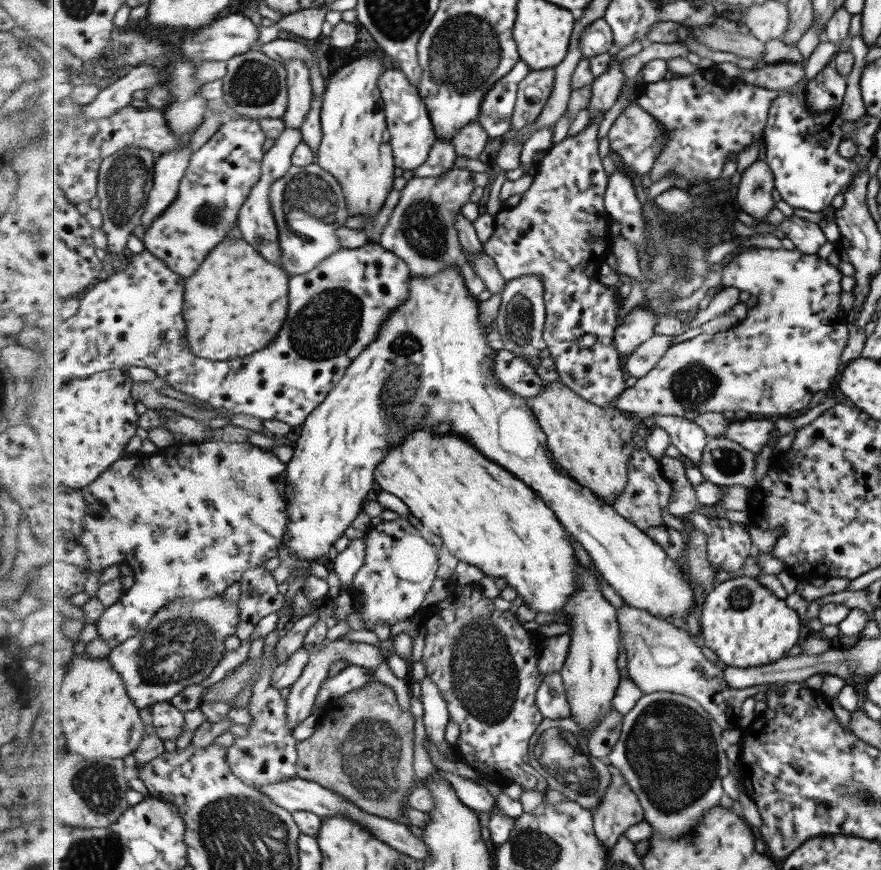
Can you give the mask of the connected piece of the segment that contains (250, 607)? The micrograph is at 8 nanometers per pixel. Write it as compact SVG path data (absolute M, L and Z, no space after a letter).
M263 566L248 570L240 583L242 587L239 602L243 613L237 635L243 641L256 632L258 624L266 616L282 610L287 600L280 593L276 576Z

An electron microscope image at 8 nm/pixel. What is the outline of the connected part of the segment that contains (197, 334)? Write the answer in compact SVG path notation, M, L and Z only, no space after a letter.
M229 236L215 248L199 272L187 280L185 319L193 354L214 361L230 361L269 348L279 338L289 318L290 280L292 276L285 268L266 260L251 242Z

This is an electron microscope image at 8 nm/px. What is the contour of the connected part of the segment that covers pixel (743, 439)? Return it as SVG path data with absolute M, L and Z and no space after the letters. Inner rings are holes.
M748 418L747 420L732 420L725 436L749 448L754 453L761 454L762 450L770 444L772 430L776 424L770 418L764 420Z

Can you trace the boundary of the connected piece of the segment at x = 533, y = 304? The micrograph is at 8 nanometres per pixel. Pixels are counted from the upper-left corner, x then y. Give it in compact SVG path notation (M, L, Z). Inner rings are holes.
M525 274L508 282L497 320L504 342L506 342L506 349L528 361L540 358L540 354L546 348L548 349L545 340L547 304L543 278L535 274Z

